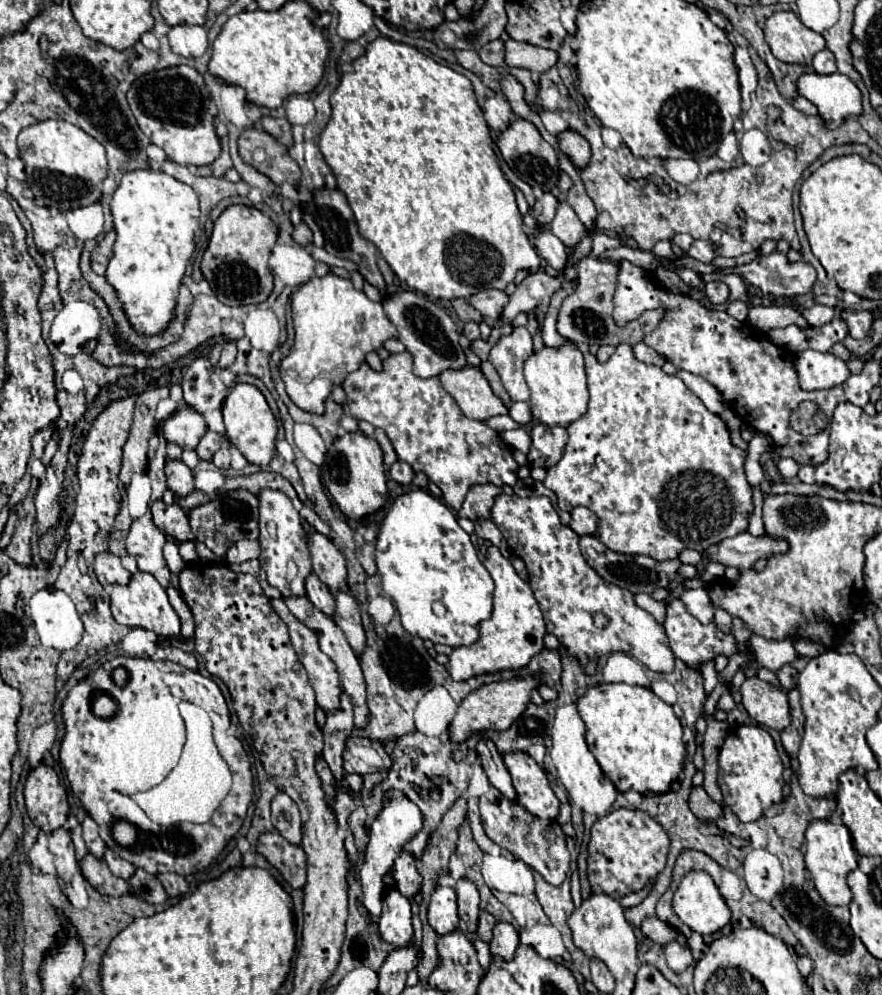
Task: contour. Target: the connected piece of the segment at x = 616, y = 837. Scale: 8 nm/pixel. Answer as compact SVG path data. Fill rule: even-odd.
M620 808L602 816L592 826L592 838L588 842L588 880L592 892L604 892L620 900L630 892L642 890L650 878L664 870L668 846L670 840L662 826L642 810Z

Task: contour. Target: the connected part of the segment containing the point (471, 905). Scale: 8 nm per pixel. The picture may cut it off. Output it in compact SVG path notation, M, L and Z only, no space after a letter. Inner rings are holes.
M462 878L462 880L458 880L456 894L458 894L458 914L464 920L468 932L474 934L478 928L478 912L480 912L478 890L468 878Z

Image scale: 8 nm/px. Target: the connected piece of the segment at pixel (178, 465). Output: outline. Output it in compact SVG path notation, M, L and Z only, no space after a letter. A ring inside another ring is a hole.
M168 460L166 462L166 478L168 478L168 488L176 496L184 498L194 490L192 470L182 460Z

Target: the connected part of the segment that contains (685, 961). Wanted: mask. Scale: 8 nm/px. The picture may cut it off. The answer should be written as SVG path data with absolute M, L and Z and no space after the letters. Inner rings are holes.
M670 942L664 946L664 954L666 954L666 962L668 968L674 970L676 974L680 974L682 970L686 970L694 960L692 960L692 952L688 946L682 946L678 942Z

